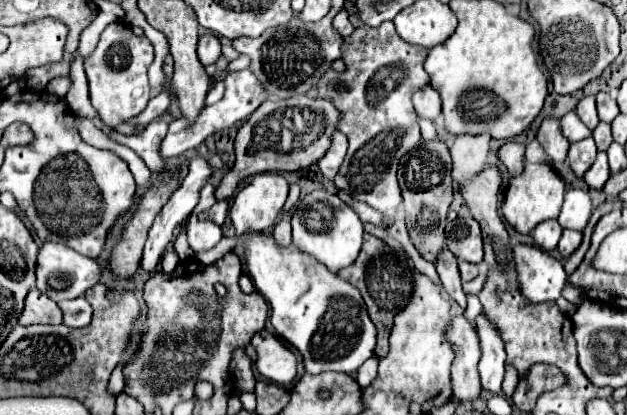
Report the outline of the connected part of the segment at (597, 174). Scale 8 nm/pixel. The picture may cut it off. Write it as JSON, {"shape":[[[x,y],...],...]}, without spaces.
{"shape":[[[600,151],[594,165],[588,169],[588,173],[584,175],[584,181],[594,187],[594,189],[602,189],[606,179],[610,177],[610,169],[608,169],[608,159],[606,159],[606,153]]]}

